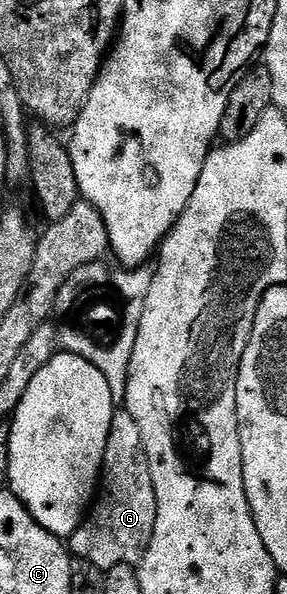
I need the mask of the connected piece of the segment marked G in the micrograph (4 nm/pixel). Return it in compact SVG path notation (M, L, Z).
M118 410L110 426L110 438L106 442L106 454L98 495L91 505L90 511L80 523L79 530L70 537L70 552L75 559L85 560L95 568L107 570L123 564L139 565L144 552L150 546L154 534L154 522L158 518L158 502L154 494L154 482L150 478L150 466L146 458L146 450L142 446L142 430L138 430L138 422L130 418L127 410Z

